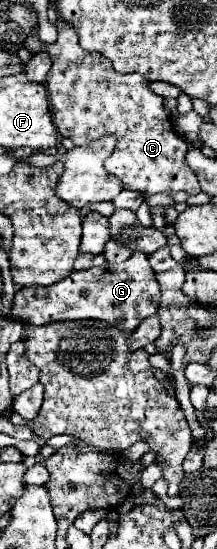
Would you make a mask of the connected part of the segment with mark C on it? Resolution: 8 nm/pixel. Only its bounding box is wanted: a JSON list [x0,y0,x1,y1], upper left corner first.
[26,19,200,197]

